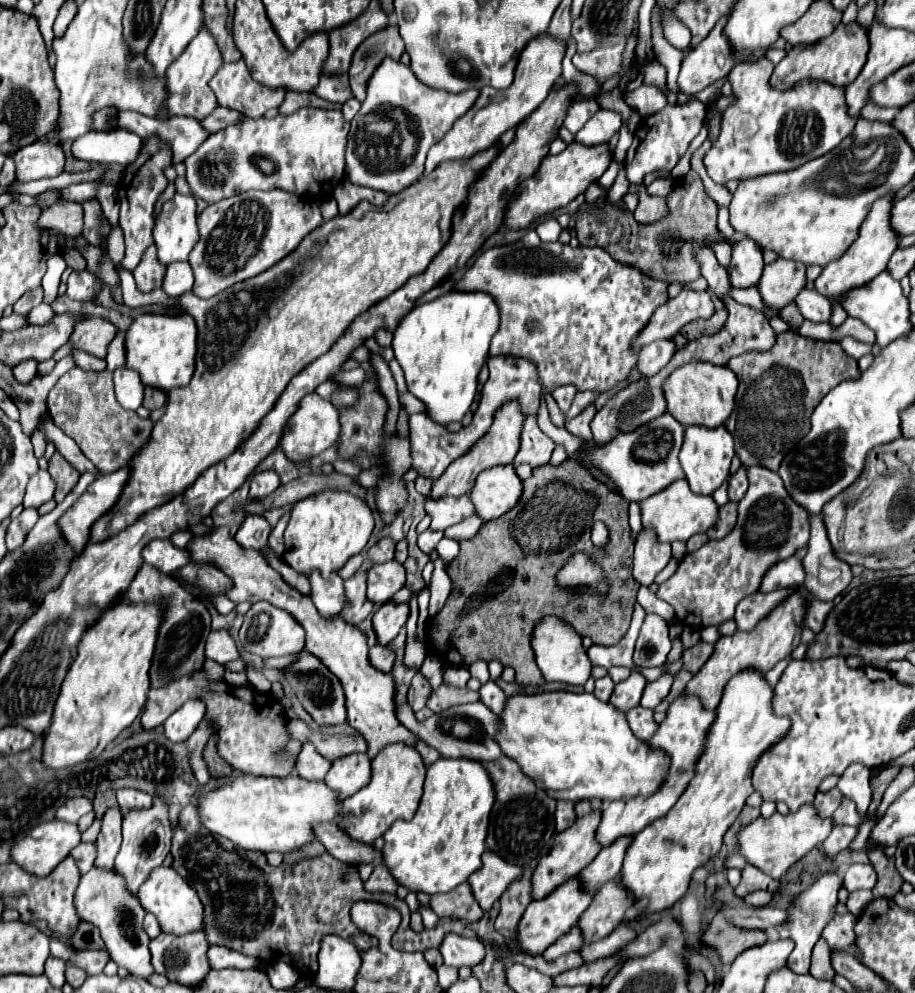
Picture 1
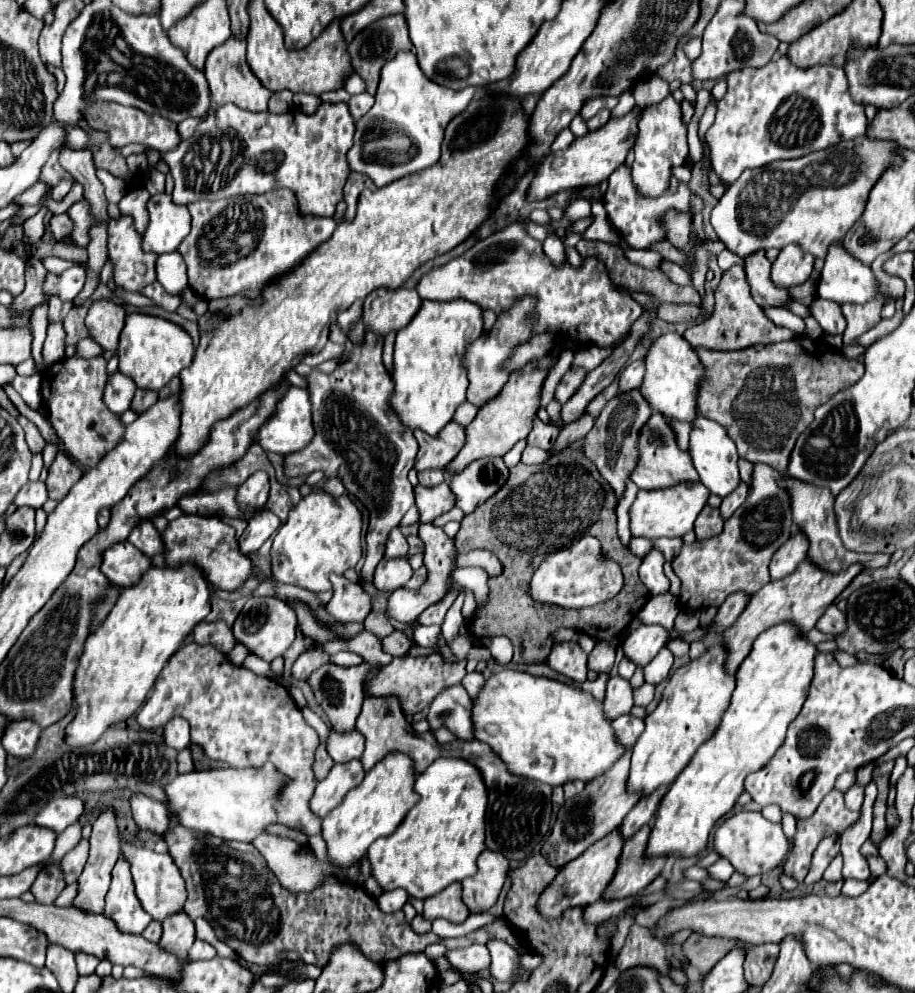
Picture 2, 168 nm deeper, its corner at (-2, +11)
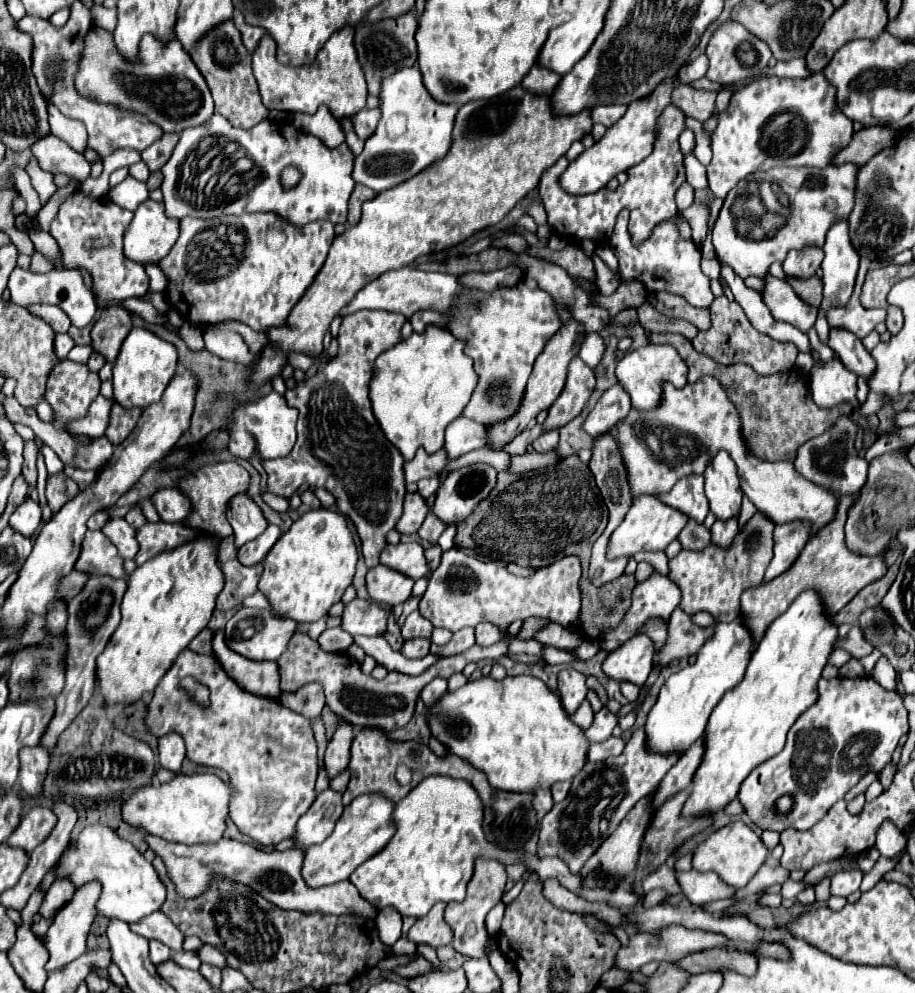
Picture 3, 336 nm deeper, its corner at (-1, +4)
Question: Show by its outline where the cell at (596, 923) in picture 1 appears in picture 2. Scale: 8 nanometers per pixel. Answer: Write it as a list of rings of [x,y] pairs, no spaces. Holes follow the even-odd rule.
[[[644,825],[624,843],[618,869],[602,895],[604,901],[632,897],[660,875],[666,859],[652,859],[652,863],[648,863],[648,859],[640,859],[640,855],[644,855],[644,839],[648,839],[648,827],[650,825]]]

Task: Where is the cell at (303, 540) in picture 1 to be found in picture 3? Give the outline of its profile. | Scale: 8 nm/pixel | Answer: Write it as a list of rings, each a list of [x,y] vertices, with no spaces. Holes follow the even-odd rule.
[[[317,508],[305,512],[299,520],[295,520],[293,526],[281,536],[279,544],[275,544],[275,550],[267,554],[267,558],[263,560],[265,570],[261,574],[257,588],[269,600],[275,618],[291,618],[297,624],[309,624],[327,616],[329,608],[341,600],[343,592],[353,582],[355,564],[357,564],[357,548],[351,530],[347,526],[347,518],[341,512]]]

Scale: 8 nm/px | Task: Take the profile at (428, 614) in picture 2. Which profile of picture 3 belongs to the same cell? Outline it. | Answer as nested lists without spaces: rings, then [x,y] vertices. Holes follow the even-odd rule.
[[[413,612],[407,616],[401,632],[403,632],[403,638],[409,640],[409,638],[429,638],[431,636],[431,630],[433,630],[433,624],[427,622],[427,618],[423,618],[419,612]]]

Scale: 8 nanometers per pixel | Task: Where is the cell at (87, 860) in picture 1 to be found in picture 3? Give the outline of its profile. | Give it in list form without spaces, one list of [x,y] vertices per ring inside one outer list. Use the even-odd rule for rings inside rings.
[[[53,882],[39,908],[41,918],[53,918],[73,898],[73,894],[75,888],[71,886],[71,882]]]

